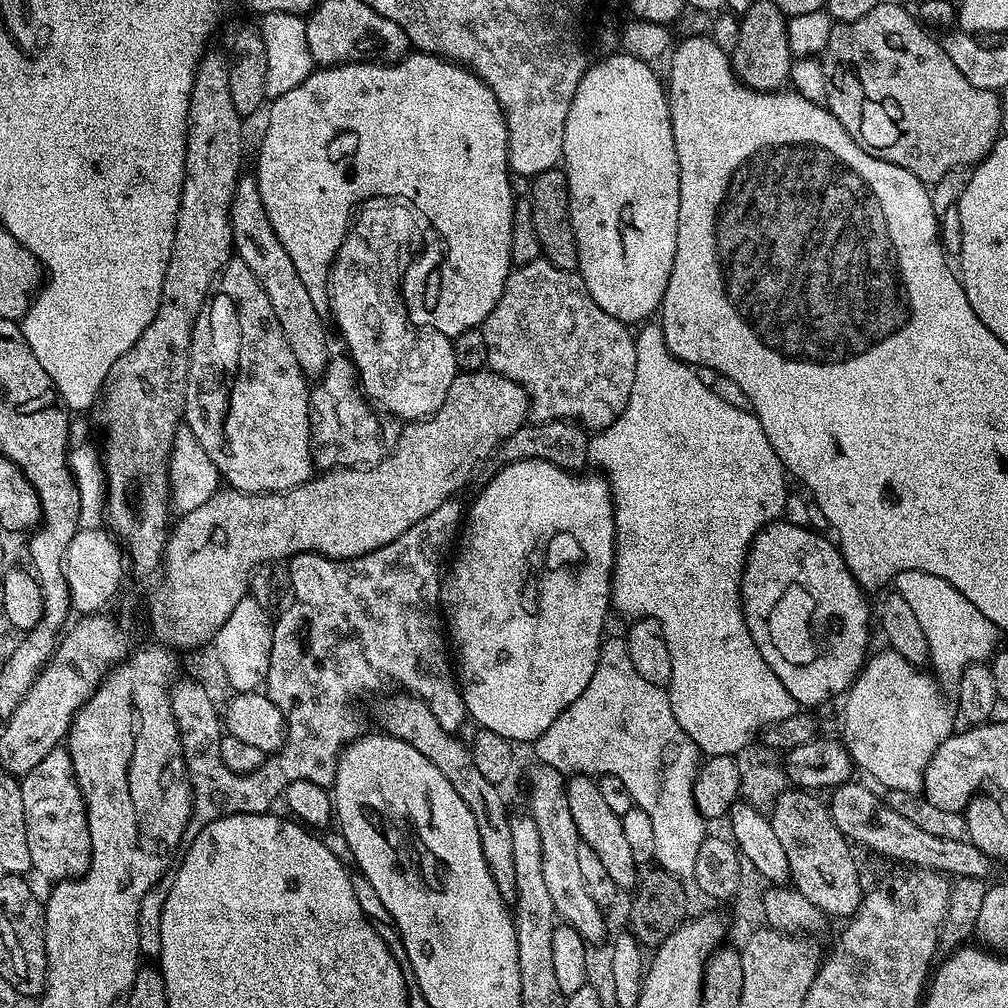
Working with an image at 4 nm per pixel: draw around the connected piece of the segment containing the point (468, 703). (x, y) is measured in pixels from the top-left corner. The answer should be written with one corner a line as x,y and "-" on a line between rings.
523,460
522,462
514,462
513,464
503,465
499,469
501,472
485,486
480,492
480,497
472,504
472,509
467,509
466,519
453,555
452,569
447,569
446,575
443,577
440,585
440,607
442,609
442,620
446,625
446,636
450,641
451,651
454,653
454,672
458,677
460,685
460,696
464,699
464,711
469,717
472,716
477,720
480,728
490,730
494,734
502,734
502,738
513,742
519,740
528,740
535,742
537,738
546,730
550,730
550,722
554,722
554,718
558,718
558,714
562,714
562,710
566,710
566,706
570,706
570,702
574,702
574,698
578,698
578,694
582,694
582,690
586,690
586,686
590,686
590,678
594,678
594,666
598,662
598,654
600,646
605,639
604,619
610,613
610,605
612,602
612,567
616,561
616,523
614,522
614,506
612,505
612,487
608,485
608,481
603,475
592,474
596,476
584,476
585,474
577,474
575,472
567,472
558,466
554,466
550,462
542,462
541,460

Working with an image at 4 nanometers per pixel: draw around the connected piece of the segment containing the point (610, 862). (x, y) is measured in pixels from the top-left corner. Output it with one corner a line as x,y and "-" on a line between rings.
572,774
566,780
566,803
570,806
570,815
574,818
574,826
580,835
581,844
588,844
604,869
614,878
617,889
631,889
638,880
638,866
634,856
630,854
630,845
626,843
626,834
622,834
622,822
610,805
602,799
596,780
583,774

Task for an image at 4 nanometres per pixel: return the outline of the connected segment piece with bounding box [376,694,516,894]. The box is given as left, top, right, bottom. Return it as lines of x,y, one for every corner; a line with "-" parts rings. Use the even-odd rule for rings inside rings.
396,694
400,696
388,696
376,708
376,720
381,724
383,731
390,736
399,736
400,739
410,742
418,754
423,754
442,770
446,782
454,786
458,798
470,806
470,814
474,814
474,822
478,822
478,838
482,842
482,854
490,868
490,874
498,890
503,894
515,893
514,882
514,846
510,834
510,811
504,806
504,796
501,789
490,782
478,771
476,758
471,747
468,748
459,739
459,735
447,732
440,725
438,718
424,700
419,700
411,694

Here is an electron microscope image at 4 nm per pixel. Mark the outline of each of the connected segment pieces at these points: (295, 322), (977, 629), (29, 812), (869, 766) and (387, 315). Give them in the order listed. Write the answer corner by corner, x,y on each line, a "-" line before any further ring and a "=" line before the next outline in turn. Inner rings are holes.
241,175
236,183
232,199
232,246
235,255
258,278
262,290
266,290
266,298
270,298
270,306
274,306
274,318
278,318
278,326
282,326
282,334
286,334
286,342
290,350
294,350
294,358
304,371
305,377
319,378
328,367
328,332
324,329
325,317
314,310
314,301
306,286
302,286
302,278
298,278
298,270
294,270
294,262
290,262
290,254
286,254
286,246
278,242
278,234
274,234
274,226
270,226
270,218
266,218
266,206
262,206
262,194
258,194
258,182
255,175
=
920,570
903,571
897,576
896,590
902,594
906,602
910,603
910,608
917,615
918,623
922,625
922,634
926,634
931,667
936,667
936,672
944,683
949,686
955,685
968,665
987,661
990,653
995,651
998,629
980,613
964,594
956,590
944,578
=
61,746
50,750
50,754
46,754
46,758
42,758
42,762
34,766
34,770
30,770
30,774
22,777
19,785
22,790
22,806
26,822
26,842
35,875
45,876
46,879
52,880
51,882
83,876
92,861
88,808
84,805
84,795
80,793
67,747
=
884,650
881,656
869,655
856,676
851,688
843,697
844,749
850,754
853,765
868,776
873,776
884,790
916,792
924,783
924,768
935,750
955,731
956,714
953,705
940,697
940,688
915,665
906,662
897,652
=
372,196
356,209
328,275
330,320
336,323
348,347
347,355
356,366
364,394
372,392
371,401
386,408
393,417
405,416
403,419
408,422
434,414
442,406
446,390
450,390
450,382
454,382
458,374
446,340
434,332
416,336
406,328
406,318
402,315
401,276
409,259
408,252
415,253
421,244
422,219
418,209
397,196

